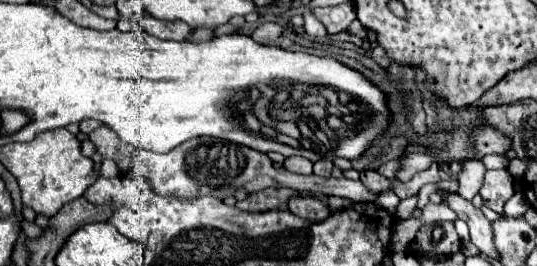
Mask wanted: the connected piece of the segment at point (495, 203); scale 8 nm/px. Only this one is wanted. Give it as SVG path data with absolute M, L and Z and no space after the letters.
M506 168L502 170L486 170L484 184L480 188L480 196L484 198L484 204L492 208L494 212L502 214L504 204L512 198L512 176Z

